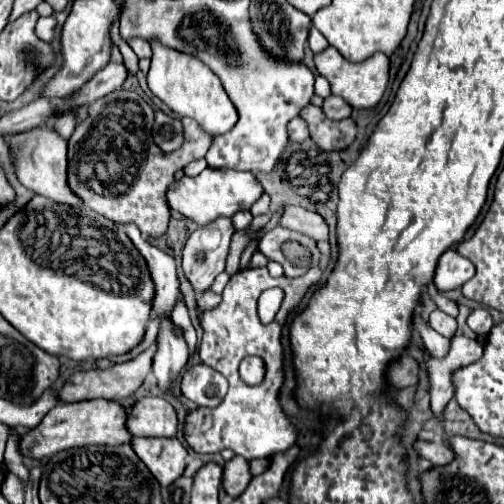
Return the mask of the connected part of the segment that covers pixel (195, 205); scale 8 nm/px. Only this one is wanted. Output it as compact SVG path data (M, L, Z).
M204 169L198 177L182 177L168 187L168 205L192 219L198 225L208 225L218 217L232 217L238 211L248 211L262 195L262 185L256 175L232 169Z

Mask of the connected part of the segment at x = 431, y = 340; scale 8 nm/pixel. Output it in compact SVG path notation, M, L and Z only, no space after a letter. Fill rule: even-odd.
M418 311L414 313L412 327L420 333L420 337L422 337L424 345L426 345L426 349L428 349L430 353L434 353L436 357L442 357L442 355L448 351L448 339L442 337L440 333L436 333L432 327L428 327L428 325L422 321L422 317L420 317Z

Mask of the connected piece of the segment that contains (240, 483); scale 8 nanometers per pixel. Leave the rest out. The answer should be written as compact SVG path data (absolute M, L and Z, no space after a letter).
M234 455L224 465L224 489L226 489L226 493L230 497L238 497L238 495L242 495L242 491L248 487L250 481L252 481L250 463L244 457Z

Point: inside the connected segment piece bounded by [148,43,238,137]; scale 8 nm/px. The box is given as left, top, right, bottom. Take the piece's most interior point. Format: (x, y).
(185, 84)

